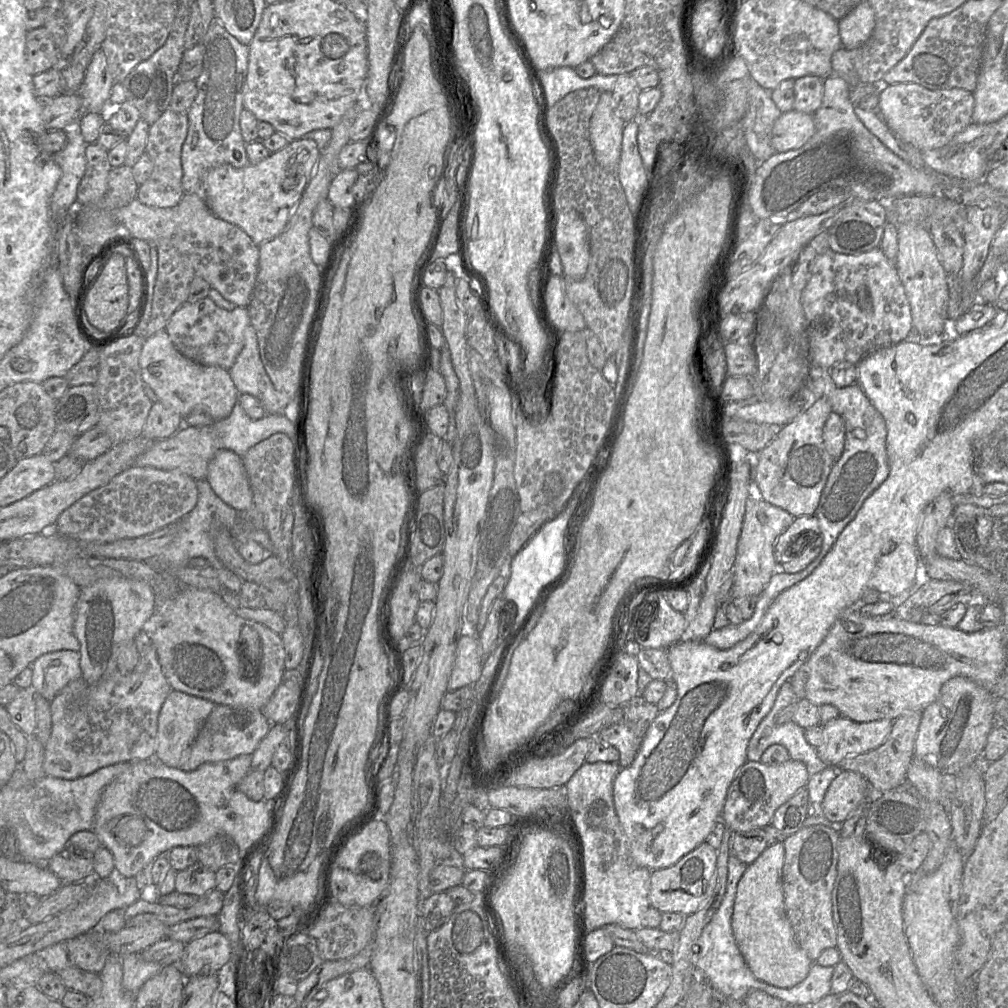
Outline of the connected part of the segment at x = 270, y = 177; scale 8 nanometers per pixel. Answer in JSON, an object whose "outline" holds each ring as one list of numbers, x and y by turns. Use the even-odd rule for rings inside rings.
{"outline":[[312,139,292,140,259,163,243,168,230,164,216,166,203,176,200,194,210,211,218,218,240,227,260,246,278,236,299,202,321,155]]}

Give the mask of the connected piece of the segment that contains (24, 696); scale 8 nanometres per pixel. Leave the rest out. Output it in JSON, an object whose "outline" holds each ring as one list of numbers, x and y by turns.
{"outline":[[22,688,15,698,5,708,11,721,26,735,31,736,36,731,36,705,34,690]]}

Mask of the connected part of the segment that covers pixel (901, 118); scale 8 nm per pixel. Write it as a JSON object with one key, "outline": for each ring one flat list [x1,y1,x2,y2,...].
{"outline":[[902,82,883,85,878,92,878,113,889,129,921,152,948,143,972,120,973,94,960,88,929,90,919,84]]}

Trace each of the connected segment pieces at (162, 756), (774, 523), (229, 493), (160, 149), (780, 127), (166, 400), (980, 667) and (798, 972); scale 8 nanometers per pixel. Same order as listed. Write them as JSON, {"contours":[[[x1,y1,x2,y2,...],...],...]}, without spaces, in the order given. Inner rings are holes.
{"contours":[[[171,690,158,716,154,759,166,766,179,768,179,763,186,757,186,752,188,752,188,749,194,743,199,731,215,705,209,700,181,691]],[[752,460,752,492,746,500,746,508,742,530,738,540,736,560,734,563,734,584,731,587,731,599,738,599,745,596,760,596,772,575,778,570,778,564,774,557,774,543,794,521,794,518,787,511,774,506,762,498,759,490,753,483,753,460]],[[219,449,209,462,206,480,216,495,237,511,254,506,253,494,241,457]],[[170,107,150,126,145,152,151,158,154,168,150,178,138,188,137,199,142,204,169,208,176,206,182,199,185,192,182,188,181,154,187,132,187,114,175,112]],[[792,110,782,113,771,132,771,142,776,153,802,147,814,134,813,114]],[[165,329,157,331,144,340,139,357,139,366,143,382,149,385,156,393,158,401,162,402,166,407,175,410,182,417,192,412,201,412,211,416,214,421,220,421,231,414,235,403,238,401,239,393,228,370,219,366,202,365,185,357,174,346]],[[861,601,845,608,829,629,824,640,806,661,808,680,805,685,805,699,818,707,825,704,831,704,839,710,841,716,849,718,855,722,870,722,880,719,894,721,906,712,923,712,928,705,938,698,942,685,956,676,969,678,991,692,1007,667,1007,640,1006,634,1002,628,982,629,979,632,966,633,959,630,957,627,949,628,940,625,931,626,905,621,894,614,869,617,863,615,860,608]],[[769,845,749,864,740,878,733,906,731,927,737,947,752,975,778,988,791,988,802,982,813,964,794,939,784,907,782,868,784,845]]]}

